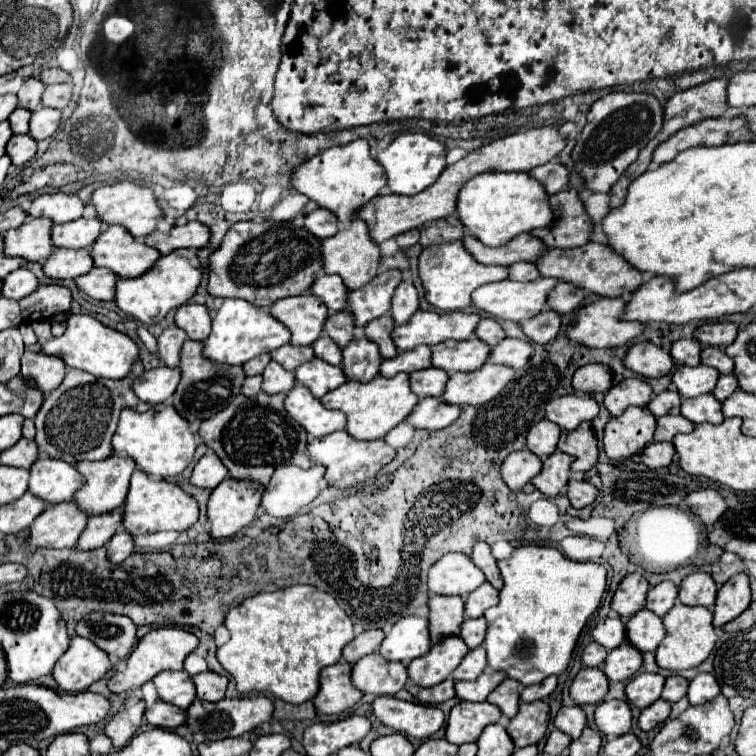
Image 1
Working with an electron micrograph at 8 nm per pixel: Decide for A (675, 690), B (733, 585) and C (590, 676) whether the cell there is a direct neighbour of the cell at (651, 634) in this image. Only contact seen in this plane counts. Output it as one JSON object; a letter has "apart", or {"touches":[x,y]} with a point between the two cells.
{"A":"apart","B":"apart","C":"apart"}

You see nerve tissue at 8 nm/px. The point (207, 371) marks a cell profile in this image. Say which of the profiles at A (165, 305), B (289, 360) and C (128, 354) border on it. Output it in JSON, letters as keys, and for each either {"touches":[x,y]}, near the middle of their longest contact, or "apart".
{"A":"apart","B":"apart","C":"apart"}

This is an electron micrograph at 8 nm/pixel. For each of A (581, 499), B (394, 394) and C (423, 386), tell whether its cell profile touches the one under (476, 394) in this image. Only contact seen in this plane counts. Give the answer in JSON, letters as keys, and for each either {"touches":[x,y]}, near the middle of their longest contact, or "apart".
{"A":"apart","B":"apart","C":{"touches":[444,386]}}

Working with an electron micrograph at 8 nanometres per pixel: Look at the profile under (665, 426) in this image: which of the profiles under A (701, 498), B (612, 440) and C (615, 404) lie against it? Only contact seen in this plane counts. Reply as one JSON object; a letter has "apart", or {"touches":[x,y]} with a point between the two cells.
{"A":"apart","B":{"touches":[655,429]},"C":"apart"}

